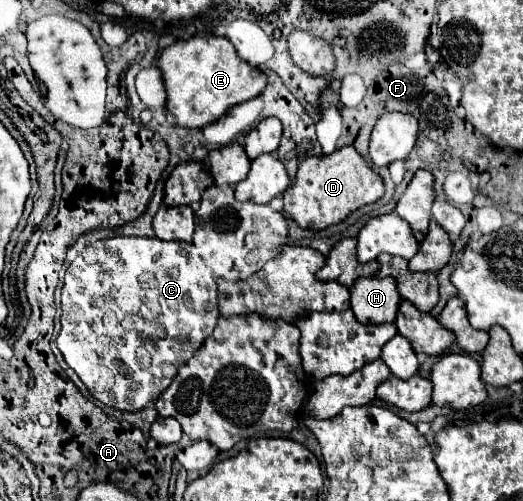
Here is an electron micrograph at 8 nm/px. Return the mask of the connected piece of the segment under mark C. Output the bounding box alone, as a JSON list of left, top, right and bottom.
[57,236,219,410]

